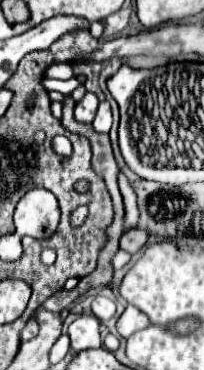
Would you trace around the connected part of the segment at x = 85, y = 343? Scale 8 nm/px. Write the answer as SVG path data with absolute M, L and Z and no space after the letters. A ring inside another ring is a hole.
M79 316L71 326L69 326L69 336L71 336L71 348L75 352L89 350L89 348L99 348L99 320L95 316Z

